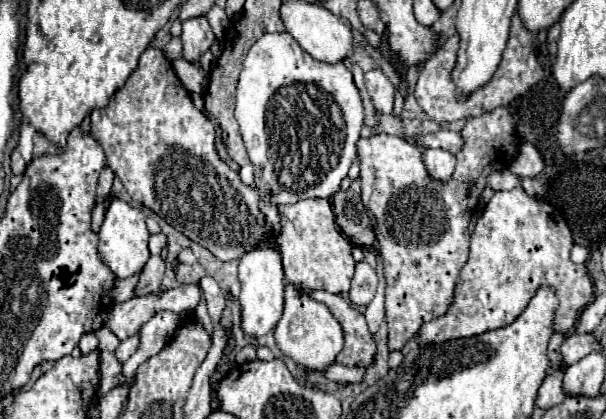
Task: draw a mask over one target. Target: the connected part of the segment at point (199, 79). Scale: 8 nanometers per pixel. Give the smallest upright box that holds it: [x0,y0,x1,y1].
[172,60,206,94]

